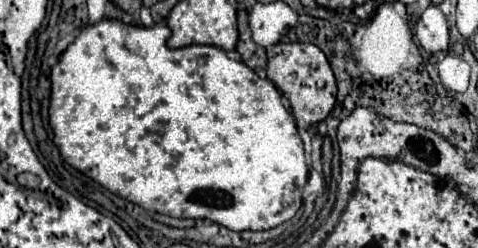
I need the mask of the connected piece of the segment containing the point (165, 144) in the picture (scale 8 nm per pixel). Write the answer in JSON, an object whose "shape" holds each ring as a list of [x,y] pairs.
{"shape":[[[101,19],[95,25],[85,25],[75,41],[59,55],[57,63],[51,67],[51,103],[49,103],[49,125],[53,129],[53,143],[57,145],[61,157],[85,173],[111,193],[141,205],[147,211],[157,211],[171,217],[189,219],[211,219],[231,231],[263,231],[281,225],[291,219],[301,207],[301,189],[307,183],[307,163],[303,155],[303,143],[295,129],[295,119],[283,107],[277,87],[269,79],[261,79],[243,61],[229,59],[223,49],[213,45],[189,45],[185,49],[169,49],[165,43],[169,39],[167,25],[143,27],[125,25],[119,19]]]}

